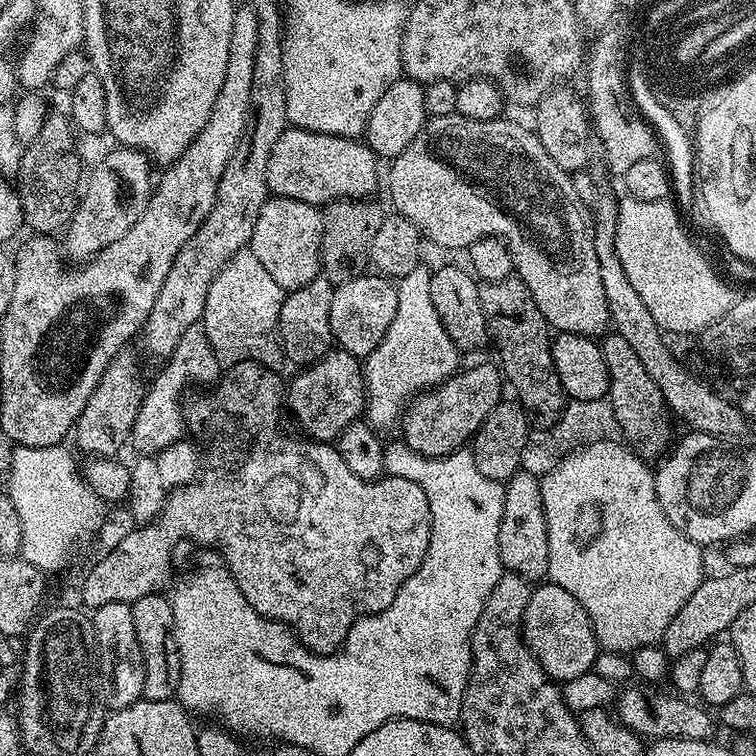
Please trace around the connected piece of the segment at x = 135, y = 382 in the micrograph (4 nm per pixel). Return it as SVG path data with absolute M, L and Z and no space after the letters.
M120 352L112 359L110 366L106 366L98 386L94 386L94 394L90 394L86 402L86 410L82 410L76 420L74 437L76 436L77 446L85 452L85 457L115 457L116 451L132 439L132 428L135 426L146 391L146 379L144 380L130 352Z

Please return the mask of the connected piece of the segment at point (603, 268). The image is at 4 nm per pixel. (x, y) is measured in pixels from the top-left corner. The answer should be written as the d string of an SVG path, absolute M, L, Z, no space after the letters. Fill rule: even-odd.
M612 196L595 197L594 203L591 205L592 221L596 223L594 226L594 251L598 254L598 270L602 274L602 290L606 290L606 306L610 306L611 327L622 338L626 338L626 342L630 342L630 346L634 350L634 354L638 354L642 366L646 366L646 374L650 374L650 378L654 378L654 382L658 386L658 390L662 390L662 398L664 399L667 411L671 413L677 421L681 420L687 427L694 432L705 432L711 436L721 438L732 438L728 436L740 436L750 427L750 421L745 416L739 403L723 400L714 389L708 384L703 384L698 377L692 372L687 372L682 365L676 361L674 353L668 349L665 333L658 326L658 322L654 322L654 317L650 315L650 309L646 307L646 302L642 302L642 298L638 295L638 290L634 290L634 286L630 286L630 278L626 278L626 270L622 270L622 262L616 253L616 226L621 223L620 208L616 205L616 200Z

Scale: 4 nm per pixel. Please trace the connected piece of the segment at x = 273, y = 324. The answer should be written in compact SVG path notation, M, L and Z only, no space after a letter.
M251 247L234 254L234 258L230 258L230 262L226 262L226 266L222 266L218 278L214 278L214 286L210 286L210 294L206 294L206 310L202 321L206 338L209 339L209 344L221 365L231 366L251 362L276 370L281 367L280 363L285 363L281 341L278 339L280 311L285 295L285 289L280 288L278 282L274 282L274 278L270 278L266 266L262 266L262 262L258 262Z

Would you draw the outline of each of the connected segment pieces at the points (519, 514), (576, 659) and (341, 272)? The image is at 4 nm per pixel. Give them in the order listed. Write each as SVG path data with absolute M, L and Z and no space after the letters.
M526 470L516 471L504 484L502 522L498 526L498 550L505 569L529 582L539 581L548 575L550 542L546 514L542 506L541 477Z
M544 582L533 587L530 602L524 611L522 631L528 649L536 655L542 670L546 670L553 680L563 682L593 671L598 653L594 626L586 610L582 610L582 602L578 602L570 590L562 590L560 584Z
M375 199L334 200L323 209L324 229L322 230L322 246L320 247L320 271L335 286L342 282L350 282L350 278L365 275L370 268L370 245L378 234L386 215L386 209L375 204Z

